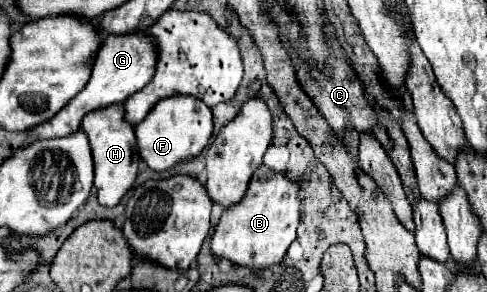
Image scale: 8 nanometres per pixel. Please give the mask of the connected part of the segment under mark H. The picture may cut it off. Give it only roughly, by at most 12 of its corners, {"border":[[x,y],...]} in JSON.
{"border":[[122,105],[82,119],[102,207],[116,207],[138,173]]}

